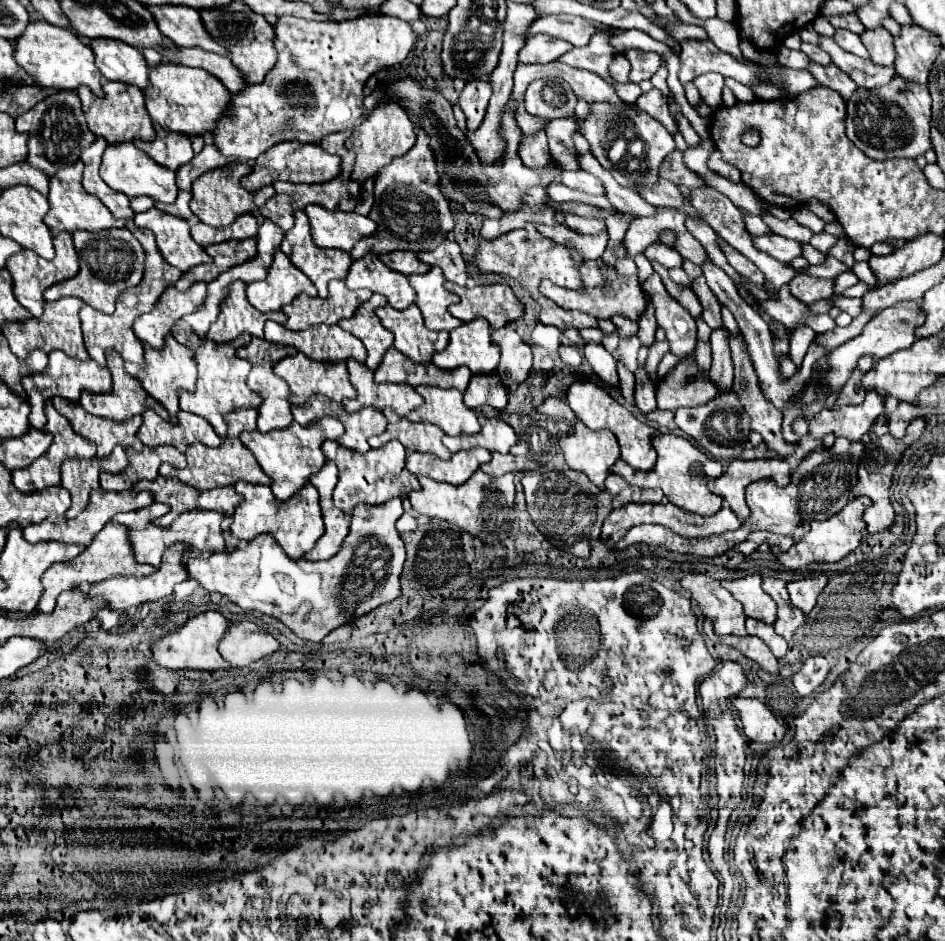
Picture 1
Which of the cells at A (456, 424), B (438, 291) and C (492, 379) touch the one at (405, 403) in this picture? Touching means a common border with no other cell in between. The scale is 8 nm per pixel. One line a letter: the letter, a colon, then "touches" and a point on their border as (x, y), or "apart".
A: touches (419, 405)
B: apart
C: apart

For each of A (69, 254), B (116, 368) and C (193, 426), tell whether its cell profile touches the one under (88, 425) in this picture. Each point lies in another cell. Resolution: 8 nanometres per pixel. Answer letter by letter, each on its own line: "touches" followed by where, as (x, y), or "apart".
A: apart
B: touches (104, 416)
C: touches (138, 430)

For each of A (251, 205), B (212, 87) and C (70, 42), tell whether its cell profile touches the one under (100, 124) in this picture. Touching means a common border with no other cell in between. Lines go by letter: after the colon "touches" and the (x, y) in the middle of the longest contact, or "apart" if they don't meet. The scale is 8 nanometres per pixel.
A: apart
B: touches (147, 110)
C: touches (92, 90)

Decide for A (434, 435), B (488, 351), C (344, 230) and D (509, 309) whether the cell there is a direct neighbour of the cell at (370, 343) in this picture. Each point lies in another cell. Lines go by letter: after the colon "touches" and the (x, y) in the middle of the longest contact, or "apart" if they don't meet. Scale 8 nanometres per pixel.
A: apart
B: apart
C: apart
D: apart

